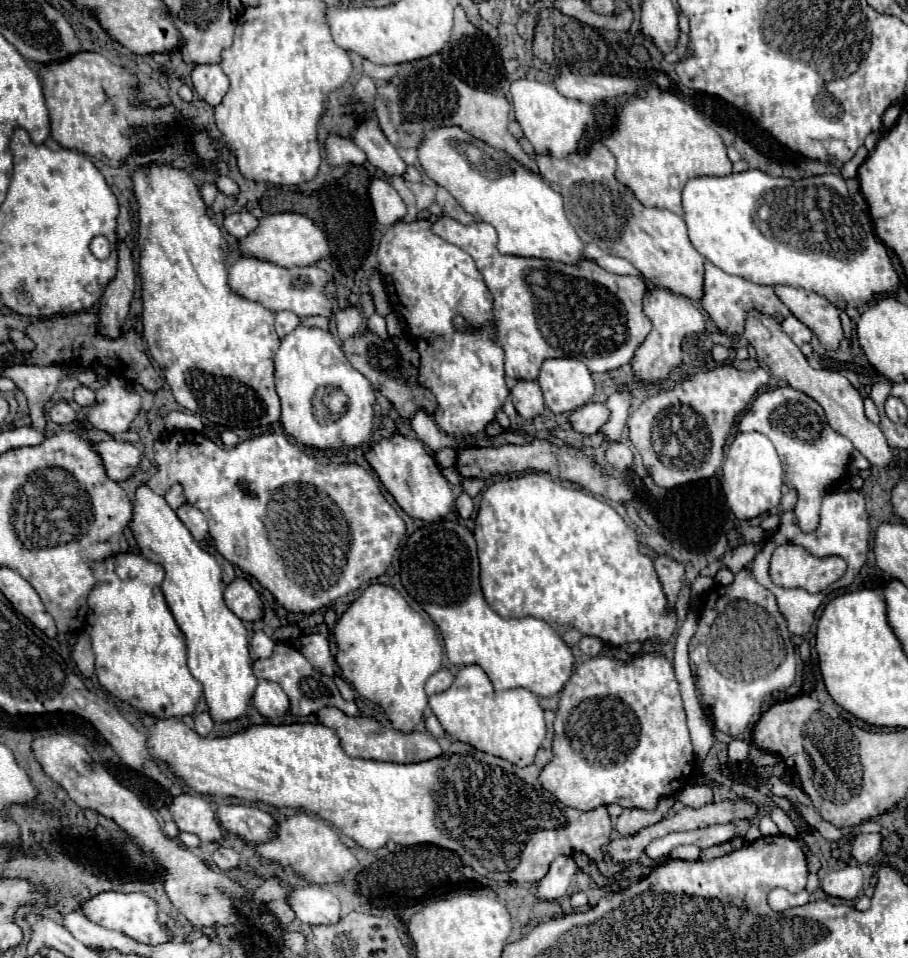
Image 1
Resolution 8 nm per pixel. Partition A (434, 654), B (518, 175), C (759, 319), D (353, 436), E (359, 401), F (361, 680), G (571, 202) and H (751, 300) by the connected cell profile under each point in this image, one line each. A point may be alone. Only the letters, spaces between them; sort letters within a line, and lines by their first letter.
A F
B
C
D E
G
H

